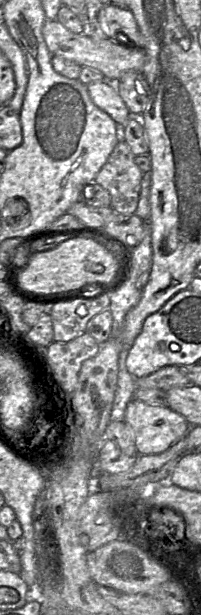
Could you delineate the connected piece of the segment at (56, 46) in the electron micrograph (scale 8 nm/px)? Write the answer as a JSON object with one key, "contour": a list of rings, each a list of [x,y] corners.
{"contour":[[[46,20],[42,35],[52,56],[71,60],[81,67],[89,67],[101,72],[106,80],[119,80],[127,71],[141,72],[145,62],[145,51],[140,47],[127,47],[110,38],[94,40],[85,33],[73,33],[56,20]]]}

